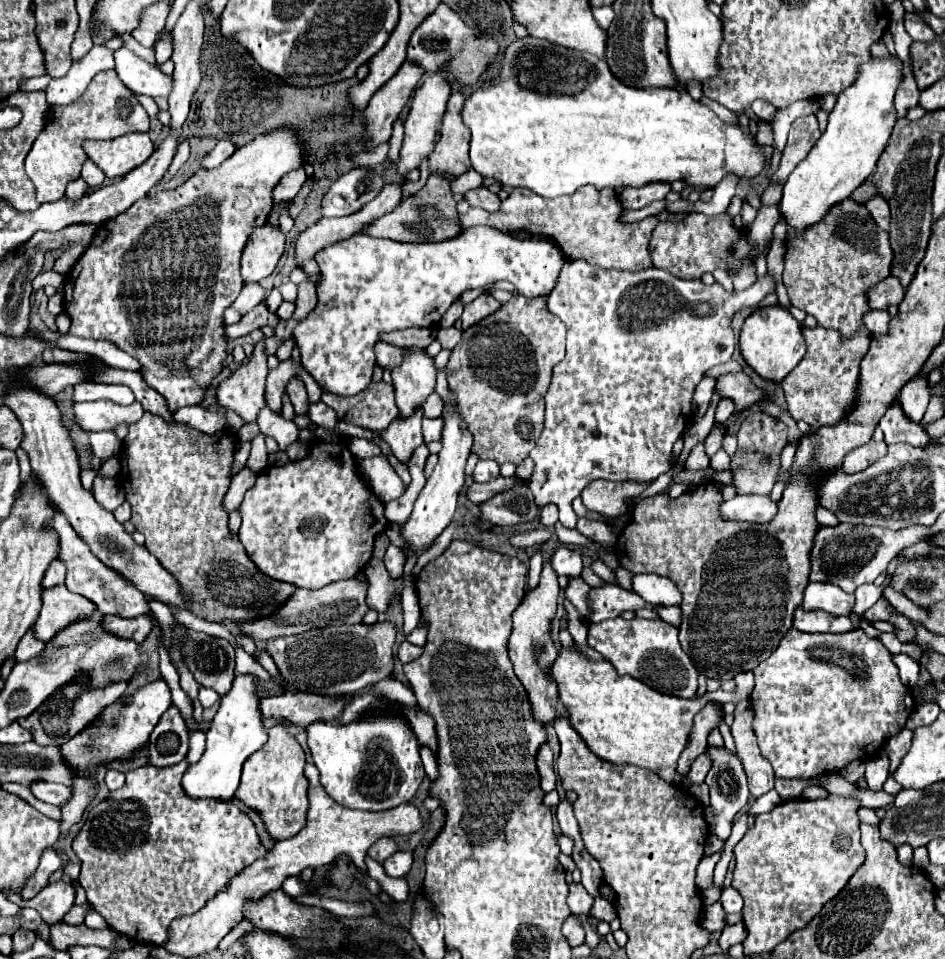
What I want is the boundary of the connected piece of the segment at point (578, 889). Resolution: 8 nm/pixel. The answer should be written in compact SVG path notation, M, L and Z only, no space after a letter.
M571 882L569 884L569 898L567 898L567 904L571 908L573 914L587 914L591 910L591 904L593 904L593 898L587 894L587 890L583 888L583 884L575 884Z

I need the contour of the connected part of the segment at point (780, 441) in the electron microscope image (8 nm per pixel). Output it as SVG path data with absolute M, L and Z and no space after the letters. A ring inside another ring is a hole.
M751 412L745 416L745 420L739 426L737 432L737 452L731 458L731 474L733 474L733 486L737 488L737 494L769 494L773 484L777 482L779 472L779 456L783 446L787 444L787 426L779 420L775 420L769 414L763 412Z

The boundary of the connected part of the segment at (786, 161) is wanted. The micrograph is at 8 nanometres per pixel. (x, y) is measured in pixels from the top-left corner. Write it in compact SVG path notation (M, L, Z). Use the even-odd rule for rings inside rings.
M815 116L797 118L791 124L789 140L787 140L787 146L783 150L781 164L775 170L775 174L771 176L771 182L773 184L785 184L789 174L793 172L793 168L809 154L809 150L819 140L819 136L821 136L821 130L819 130L819 124L817 124Z

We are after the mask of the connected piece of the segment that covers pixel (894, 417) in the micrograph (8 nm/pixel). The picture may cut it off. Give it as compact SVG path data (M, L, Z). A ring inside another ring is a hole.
M899 402L891 404L885 412L885 416L879 422L879 428L885 434L885 444L895 444L895 442L909 442L909 444L925 444L929 436L923 432L923 428L907 416L903 416L903 410L899 408Z

